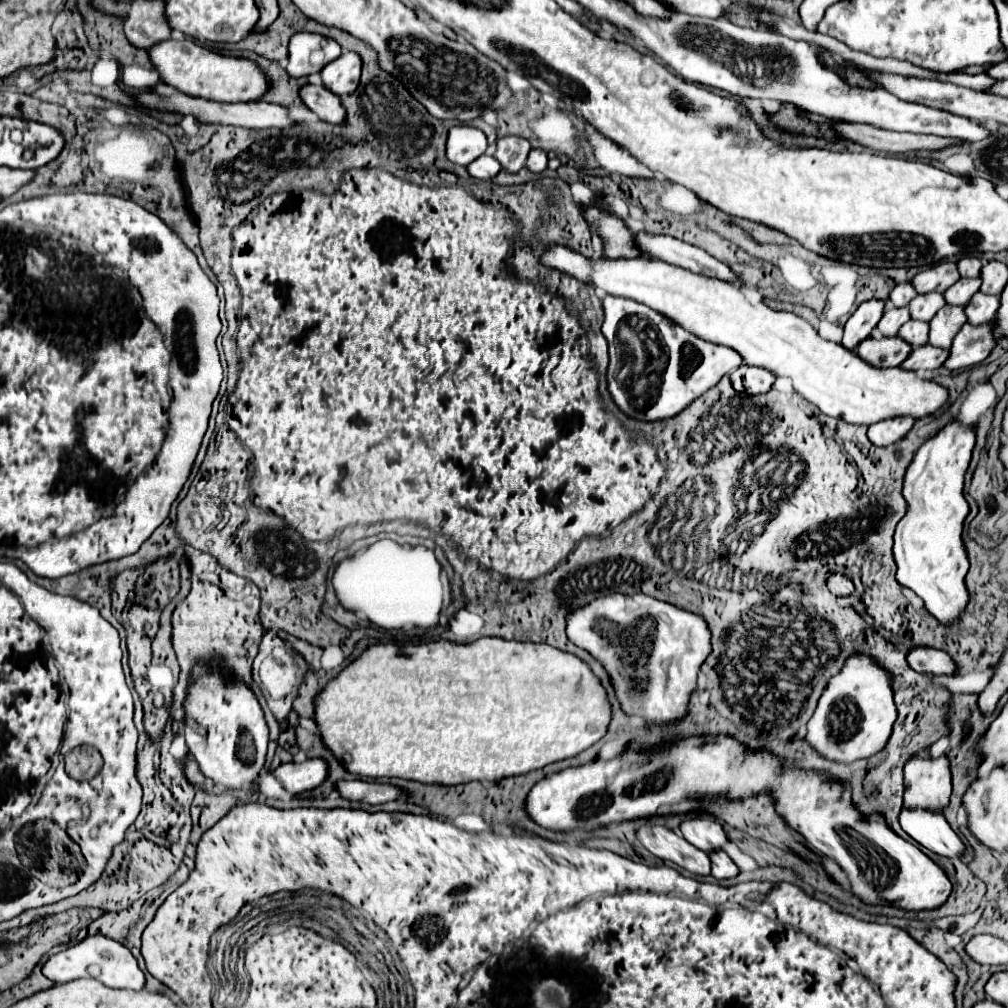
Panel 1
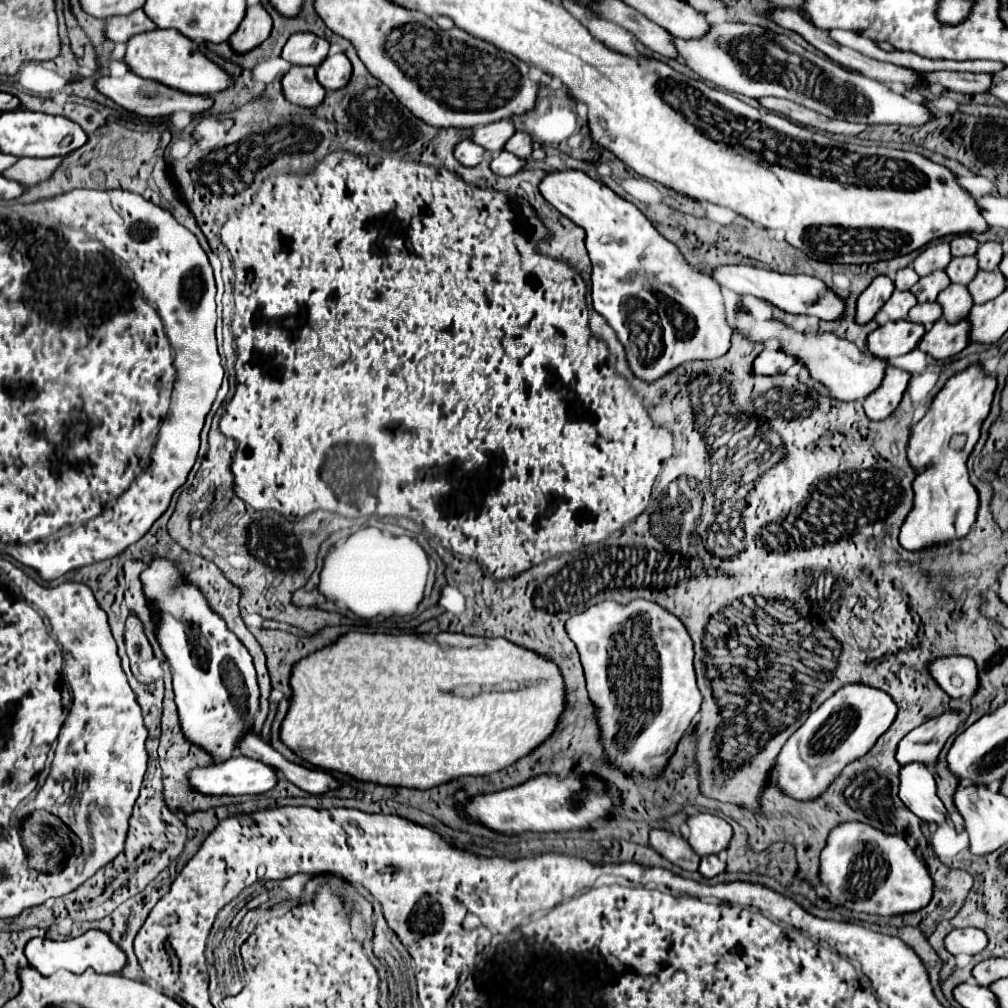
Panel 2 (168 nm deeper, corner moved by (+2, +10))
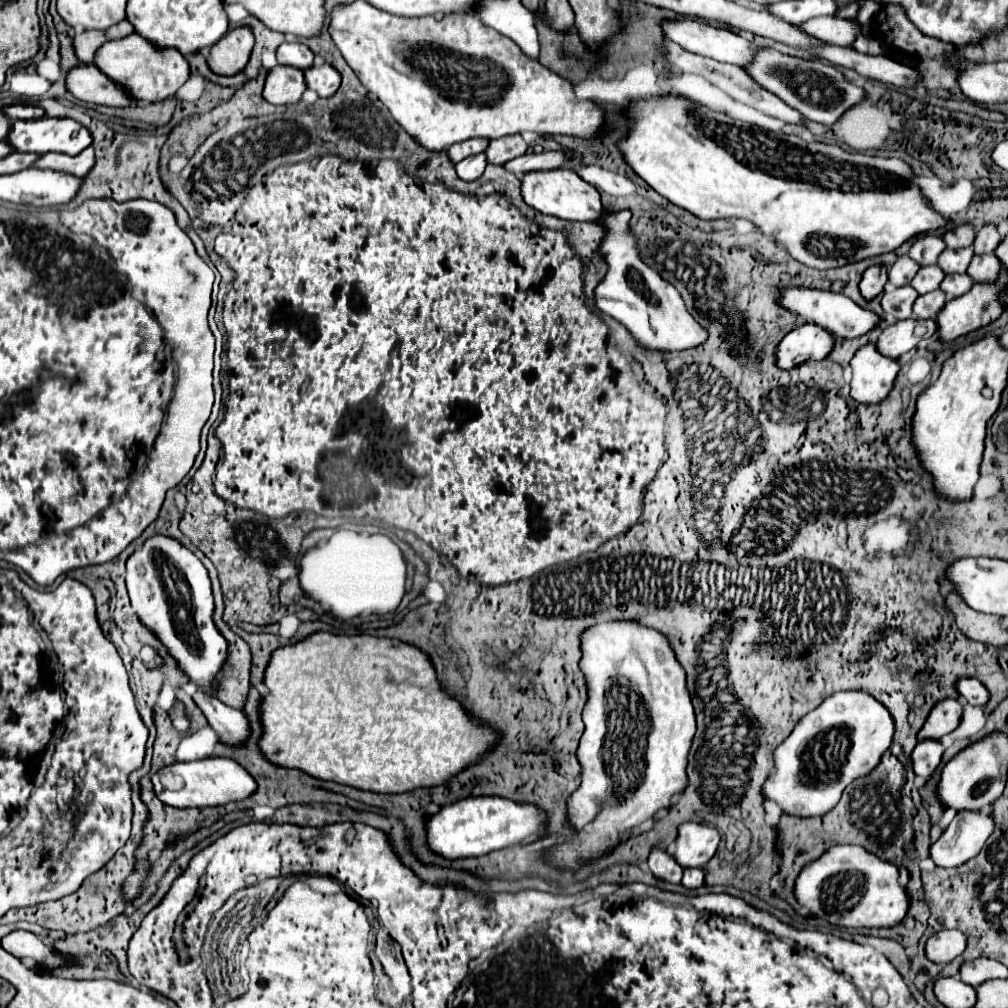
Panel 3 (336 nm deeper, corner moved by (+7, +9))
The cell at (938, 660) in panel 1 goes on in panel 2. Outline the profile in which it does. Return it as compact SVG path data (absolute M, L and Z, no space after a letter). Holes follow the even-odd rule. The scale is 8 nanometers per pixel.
M942 657L928 667L950 697L972 697L978 691L978 669L970 657Z

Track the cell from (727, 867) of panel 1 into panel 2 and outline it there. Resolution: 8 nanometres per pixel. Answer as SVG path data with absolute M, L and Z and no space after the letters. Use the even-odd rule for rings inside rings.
M708 855L704 859L700 859L700 875L710 879L710 877L716 877L718 873L722 873L726 869L726 863L720 861L716 855Z

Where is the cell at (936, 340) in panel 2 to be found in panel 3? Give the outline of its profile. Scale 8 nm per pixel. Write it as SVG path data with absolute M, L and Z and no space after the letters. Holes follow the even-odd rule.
M975 284L967 294L949 300L937 316L939 342L953 342L955 338L979 330L997 320L1003 308L997 302L1001 284Z

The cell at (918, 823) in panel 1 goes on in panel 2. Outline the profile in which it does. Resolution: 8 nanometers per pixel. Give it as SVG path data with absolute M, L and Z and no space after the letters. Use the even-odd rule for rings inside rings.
M914 761L914 763L908 763L908 765L902 767L902 771L900 771L900 799L906 803L908 809L912 809L912 813L918 813L922 821L940 823L942 819L946 819L946 807L936 795L934 773L924 763L916 763Z

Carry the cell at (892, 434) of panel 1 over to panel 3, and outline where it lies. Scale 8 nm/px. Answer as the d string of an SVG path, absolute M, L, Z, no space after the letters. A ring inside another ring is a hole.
M865 344L851 360L851 398L859 404L879 404L893 390L899 362L877 352L875 344Z

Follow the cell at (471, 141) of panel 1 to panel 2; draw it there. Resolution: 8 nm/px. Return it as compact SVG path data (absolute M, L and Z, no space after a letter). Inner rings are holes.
M464 139L456 145L454 155L464 167L476 167L484 159L484 149L480 145L474 145L470 139Z

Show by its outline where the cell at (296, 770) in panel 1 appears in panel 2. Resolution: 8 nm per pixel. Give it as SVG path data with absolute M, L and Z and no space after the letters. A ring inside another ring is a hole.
M238 755L238 757L230 757L226 761L208 765L208 767L190 769L186 779L188 779L190 789L194 789L202 795L260 795L260 793L274 789L274 785L278 783L278 773L260 761Z

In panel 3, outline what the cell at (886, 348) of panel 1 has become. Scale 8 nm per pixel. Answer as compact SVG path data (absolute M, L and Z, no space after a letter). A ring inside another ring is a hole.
M897 320L891 326L885 326L875 342L877 350L887 358L899 358L901 354L915 348L921 338L933 336L937 324L933 320Z

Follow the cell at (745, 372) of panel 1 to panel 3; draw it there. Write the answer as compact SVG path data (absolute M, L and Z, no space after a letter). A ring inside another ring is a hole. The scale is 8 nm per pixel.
M803 324L791 330L779 344L775 352L775 362L783 370L791 370L805 362L823 360L833 348L835 336L815 324Z

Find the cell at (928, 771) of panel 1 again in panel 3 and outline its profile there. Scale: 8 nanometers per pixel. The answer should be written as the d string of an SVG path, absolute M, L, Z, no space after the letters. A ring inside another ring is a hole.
M941 700L933 706L925 726L917 734L917 742L923 742L923 738L941 740L945 734L951 734L957 730L961 722L963 706L957 700Z

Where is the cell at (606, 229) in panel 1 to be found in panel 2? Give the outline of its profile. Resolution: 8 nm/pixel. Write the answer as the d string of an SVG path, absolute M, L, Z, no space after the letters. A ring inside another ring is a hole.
M574 169L546 173L538 191L562 215L586 231L586 249L594 267L594 309L618 333L636 377L654 381L676 365L694 359L716 359L730 349L732 327L726 321L718 283L690 267L636 205Z

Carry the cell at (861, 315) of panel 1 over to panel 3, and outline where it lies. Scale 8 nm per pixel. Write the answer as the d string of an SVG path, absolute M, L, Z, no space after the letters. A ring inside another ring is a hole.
M871 266L871 268L867 268L865 274L863 274L863 280L859 284L861 296L867 302L873 300L877 294L883 292L885 282L887 282L887 268L885 266Z

